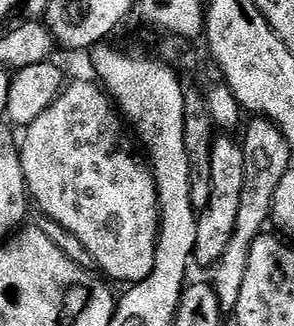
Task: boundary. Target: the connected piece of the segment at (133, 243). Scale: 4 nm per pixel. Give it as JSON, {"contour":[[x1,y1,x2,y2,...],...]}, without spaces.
{"contour":[[95,80,76,81,73,85,71,82,65,84,60,98,52,103,50,107,46,107,46,111,42,111,42,115,38,115,38,119,34,119,34,123,30,123,23,130,24,141,22,137,20,162,24,172,24,183,35,208,37,205,40,208,39,212,43,216,49,217,54,223,61,224,66,231,74,235,82,243,82,246,86,247,90,255,93,256,96,261,96,269,101,274,109,273,114,280,124,281,123,283,135,283,145,281,154,271,156,240,160,234,160,211,156,203,156,184,152,178,151,168,128,169,128,137,124,134,124,129,126,130,125,122,122,120,121,114,118,112,112,98,104,92,103,88]]}

